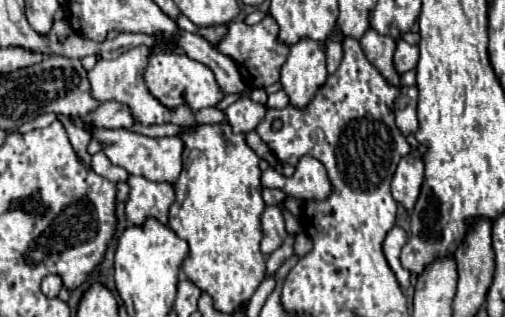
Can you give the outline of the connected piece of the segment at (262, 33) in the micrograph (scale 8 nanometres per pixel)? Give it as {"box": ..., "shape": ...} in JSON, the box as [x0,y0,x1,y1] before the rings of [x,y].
{"box":[216,16,288,88],"shape":[[[272,16],[262,18],[254,26],[246,26],[244,22],[230,22],[228,34],[216,46],[218,52],[230,56],[238,64],[238,72],[248,88],[266,88],[280,80],[280,68],[288,58],[288,46],[278,42],[278,24]]]}

